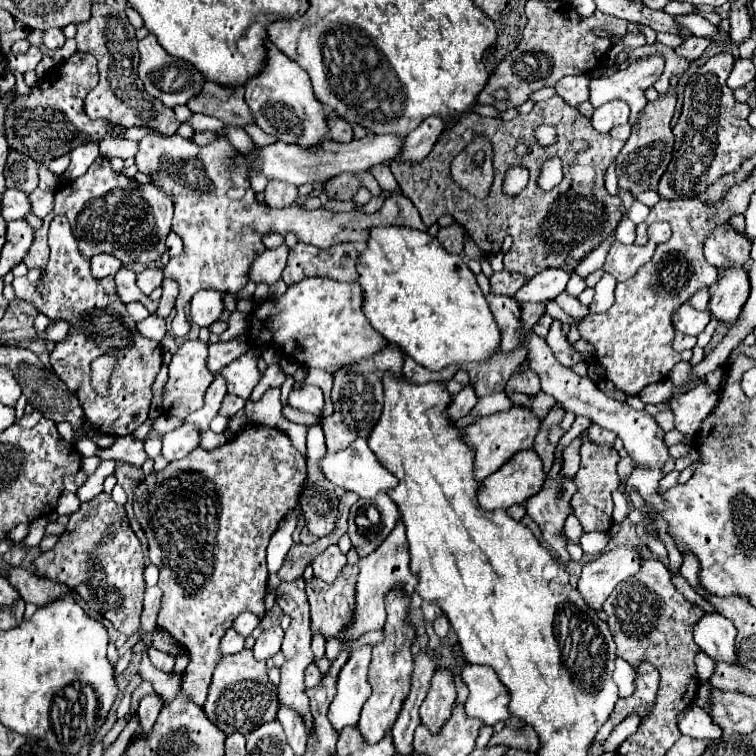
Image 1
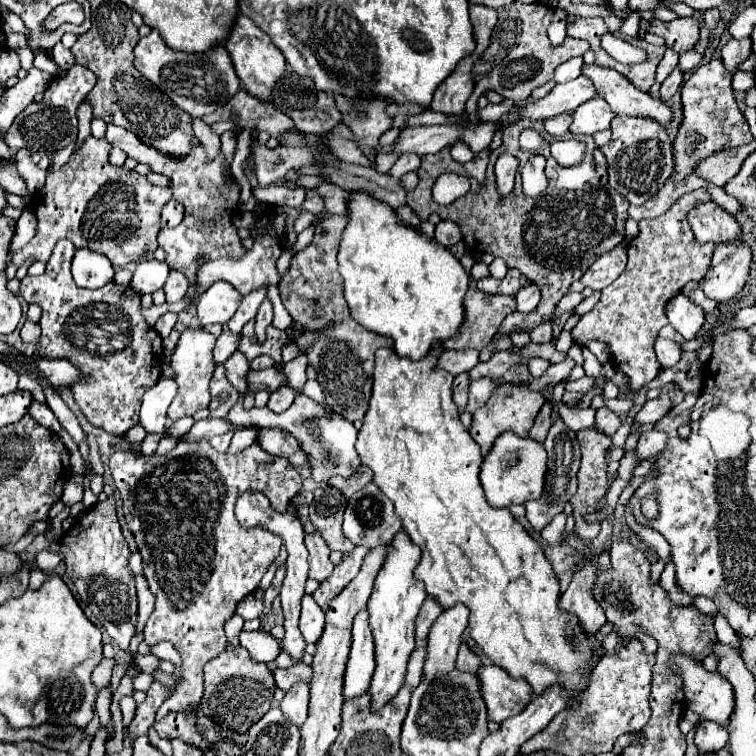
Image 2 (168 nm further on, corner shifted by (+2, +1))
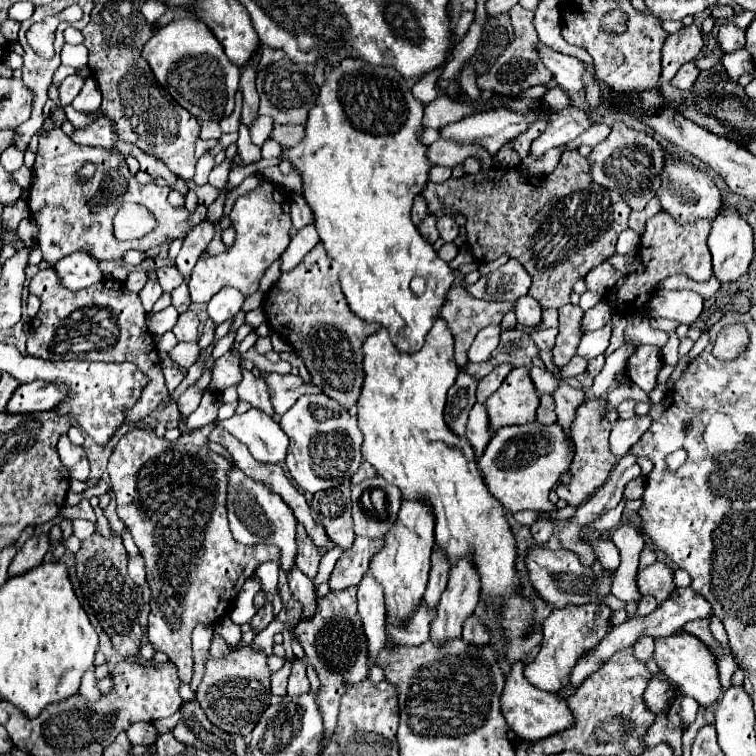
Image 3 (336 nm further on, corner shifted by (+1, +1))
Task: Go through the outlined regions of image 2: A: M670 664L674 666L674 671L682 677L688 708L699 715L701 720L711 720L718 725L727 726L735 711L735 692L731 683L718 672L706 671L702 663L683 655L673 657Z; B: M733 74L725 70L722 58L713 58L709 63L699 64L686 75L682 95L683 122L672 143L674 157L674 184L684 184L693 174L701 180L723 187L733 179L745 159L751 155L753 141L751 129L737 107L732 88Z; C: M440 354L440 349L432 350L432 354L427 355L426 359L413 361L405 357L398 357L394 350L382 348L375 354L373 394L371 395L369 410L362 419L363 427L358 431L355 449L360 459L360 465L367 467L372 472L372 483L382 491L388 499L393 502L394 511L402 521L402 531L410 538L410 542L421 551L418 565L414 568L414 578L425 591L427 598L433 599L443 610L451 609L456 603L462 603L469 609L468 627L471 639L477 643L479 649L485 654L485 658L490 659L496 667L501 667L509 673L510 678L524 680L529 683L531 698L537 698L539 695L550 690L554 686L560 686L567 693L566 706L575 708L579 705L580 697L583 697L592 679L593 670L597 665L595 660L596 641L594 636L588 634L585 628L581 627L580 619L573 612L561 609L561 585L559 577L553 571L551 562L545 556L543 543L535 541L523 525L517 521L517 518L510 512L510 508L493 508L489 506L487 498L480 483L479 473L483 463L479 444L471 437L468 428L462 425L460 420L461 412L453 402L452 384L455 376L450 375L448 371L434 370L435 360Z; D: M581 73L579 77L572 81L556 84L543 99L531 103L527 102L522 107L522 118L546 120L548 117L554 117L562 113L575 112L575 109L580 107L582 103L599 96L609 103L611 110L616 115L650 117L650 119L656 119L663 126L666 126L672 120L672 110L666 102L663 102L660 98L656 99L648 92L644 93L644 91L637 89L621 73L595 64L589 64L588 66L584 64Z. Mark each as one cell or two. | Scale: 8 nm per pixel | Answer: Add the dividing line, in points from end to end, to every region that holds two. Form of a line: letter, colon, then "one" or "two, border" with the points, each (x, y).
A: one
B: two, border (744, 145), (719, 149), (711, 153), (697, 166), (696, 173)
C: one
D: two, border (581, 74), (584, 74), (592, 81), (598, 95)

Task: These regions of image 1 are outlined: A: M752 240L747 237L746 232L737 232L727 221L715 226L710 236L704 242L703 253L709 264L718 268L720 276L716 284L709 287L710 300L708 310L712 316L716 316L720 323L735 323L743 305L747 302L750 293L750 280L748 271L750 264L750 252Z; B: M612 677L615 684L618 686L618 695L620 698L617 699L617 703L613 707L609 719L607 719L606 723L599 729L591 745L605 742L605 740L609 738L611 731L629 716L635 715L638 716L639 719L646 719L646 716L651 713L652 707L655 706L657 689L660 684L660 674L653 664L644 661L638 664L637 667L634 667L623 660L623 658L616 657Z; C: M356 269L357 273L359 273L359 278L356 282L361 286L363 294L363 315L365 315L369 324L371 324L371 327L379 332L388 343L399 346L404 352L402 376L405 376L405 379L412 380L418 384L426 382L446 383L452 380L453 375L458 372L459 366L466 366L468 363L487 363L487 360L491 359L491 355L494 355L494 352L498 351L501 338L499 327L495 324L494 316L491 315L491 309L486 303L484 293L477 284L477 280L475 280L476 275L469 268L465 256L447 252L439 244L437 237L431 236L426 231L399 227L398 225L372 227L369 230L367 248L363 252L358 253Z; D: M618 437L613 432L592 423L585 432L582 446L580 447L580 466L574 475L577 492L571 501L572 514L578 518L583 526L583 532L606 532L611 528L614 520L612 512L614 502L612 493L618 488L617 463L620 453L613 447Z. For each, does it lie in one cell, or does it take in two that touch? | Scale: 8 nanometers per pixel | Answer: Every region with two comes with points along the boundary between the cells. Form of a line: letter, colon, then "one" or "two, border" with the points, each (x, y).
A: two, border (746, 266), (738, 264), (725, 267), (719, 271)
B: two, border (634, 667), (634, 689), (628, 696), (620, 698)
C: two, border (404, 355), (408, 354), (420, 365), (431, 370), (458, 366)
D: two, border (585, 436), (596, 443), (612, 445)

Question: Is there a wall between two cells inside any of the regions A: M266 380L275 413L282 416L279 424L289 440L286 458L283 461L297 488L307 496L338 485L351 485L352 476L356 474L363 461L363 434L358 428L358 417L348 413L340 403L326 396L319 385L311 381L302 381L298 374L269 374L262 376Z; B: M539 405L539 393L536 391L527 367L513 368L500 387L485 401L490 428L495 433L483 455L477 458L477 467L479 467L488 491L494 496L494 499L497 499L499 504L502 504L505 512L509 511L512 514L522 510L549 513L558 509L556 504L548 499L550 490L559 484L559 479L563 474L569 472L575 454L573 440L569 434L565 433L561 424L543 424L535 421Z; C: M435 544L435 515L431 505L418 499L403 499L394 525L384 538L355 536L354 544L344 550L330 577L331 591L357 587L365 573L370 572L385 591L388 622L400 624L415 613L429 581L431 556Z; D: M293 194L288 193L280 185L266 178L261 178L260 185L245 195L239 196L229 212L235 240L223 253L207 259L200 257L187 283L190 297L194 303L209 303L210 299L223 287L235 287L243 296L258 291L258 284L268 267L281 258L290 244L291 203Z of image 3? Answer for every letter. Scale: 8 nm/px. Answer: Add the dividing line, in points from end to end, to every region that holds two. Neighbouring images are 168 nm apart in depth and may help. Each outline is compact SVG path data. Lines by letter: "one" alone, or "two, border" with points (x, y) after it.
A: two, border (322, 393), (303, 394), (281, 415)
B: two, border (534, 421), (505, 425), (495, 432)
C: two, border (384, 538), (383, 544), (371, 558), (368, 566), (369, 571)
D: one

